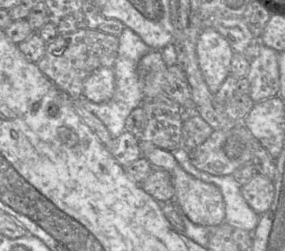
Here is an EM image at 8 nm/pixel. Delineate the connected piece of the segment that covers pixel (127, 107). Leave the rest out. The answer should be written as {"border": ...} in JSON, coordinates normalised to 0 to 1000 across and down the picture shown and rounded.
{"border":[[[439,108],[418,143],[414,219],[393,267],[404,299],[404,363],[393,390],[365,410],[330,410],[295,386],[277,394],[309,442],[361,486],[396,550],[442,522],[439,486],[446,466],[495,418],[505,394],[484,311],[481,259],[488,239],[526,199],[533,195],[502,167],[488,139],[456,112]]]}

